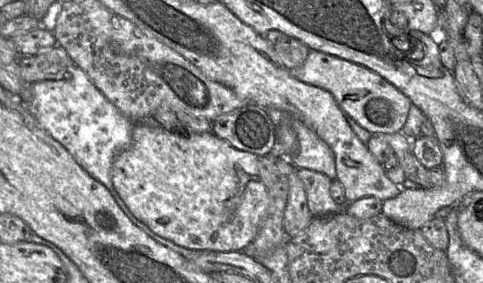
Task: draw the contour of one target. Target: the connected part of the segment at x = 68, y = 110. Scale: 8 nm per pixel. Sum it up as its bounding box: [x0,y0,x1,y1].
[27,64,146,232]

